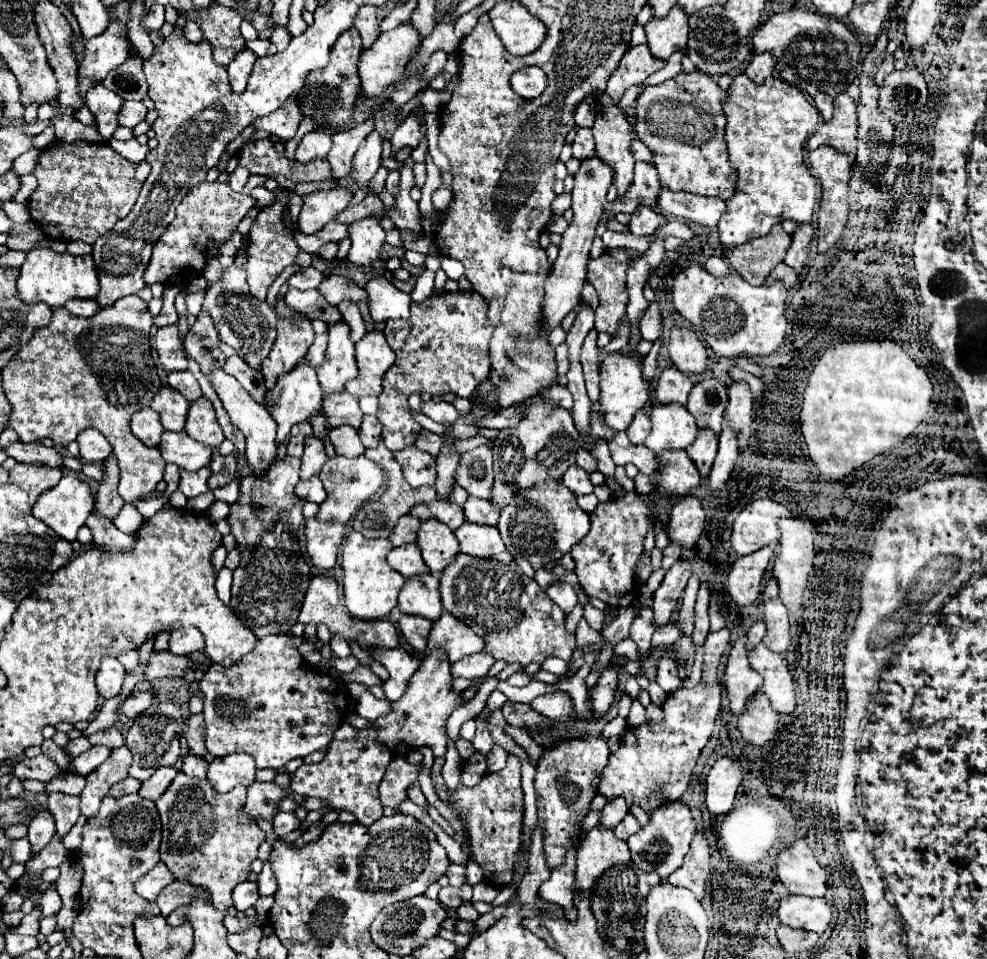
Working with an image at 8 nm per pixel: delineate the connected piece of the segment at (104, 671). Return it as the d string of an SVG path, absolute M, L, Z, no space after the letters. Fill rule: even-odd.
M105 657L101 663L101 669L97 673L97 691L103 699L117 697L121 693L125 669L115 657Z

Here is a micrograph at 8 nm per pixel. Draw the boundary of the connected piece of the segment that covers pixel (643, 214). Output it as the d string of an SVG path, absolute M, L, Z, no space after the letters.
M639 205L639 207L635 209L635 213L631 215L629 231L631 231L633 235L643 237L643 235L655 233L655 231L657 231L659 227L663 227L665 223L667 223L667 217L665 217L665 215L661 215L659 211L653 211L653 209L645 207L645 205Z

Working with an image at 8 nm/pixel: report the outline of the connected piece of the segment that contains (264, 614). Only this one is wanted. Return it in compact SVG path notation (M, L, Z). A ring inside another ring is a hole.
M285 455L279 465L271 467L265 477L241 477L241 497L237 503L231 505L231 515L229 515L229 525L231 533L239 541L239 551L241 551L241 565L233 571L233 597L229 607L235 611L235 615L241 619L245 627L249 627L259 639L265 635L281 635L291 631L291 627L297 623L299 609L305 597L305 591L309 587L309 565L301 557L299 551L299 541L297 541L297 529L303 523L303 499L297 499L295 495L295 485L299 481L299 457L289 457ZM251 503L259 503L261 511L255 513Z

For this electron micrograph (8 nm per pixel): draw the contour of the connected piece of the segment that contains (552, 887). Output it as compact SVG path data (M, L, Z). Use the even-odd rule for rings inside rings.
M569 849L565 857L565 865L551 873L551 877L539 887L539 895L543 901L561 905L565 911L565 919L573 923L577 919L573 889L575 889L575 849Z

